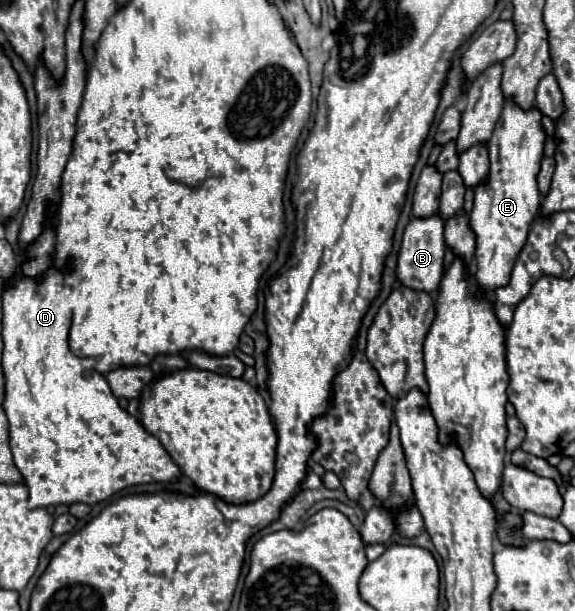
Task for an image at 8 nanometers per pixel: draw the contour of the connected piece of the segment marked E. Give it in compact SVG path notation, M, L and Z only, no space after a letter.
M506 99L502 115L496 129L488 141L490 171L484 183L476 185L474 207L470 213L470 225L476 233L476 261L478 271L474 275L480 289L496 289L510 281L510 271L514 259L526 243L526 235L534 217L540 211L540 191L536 185L538 167L544 155L546 133L542 127L542 113L532 109L522 109L514 99Z

